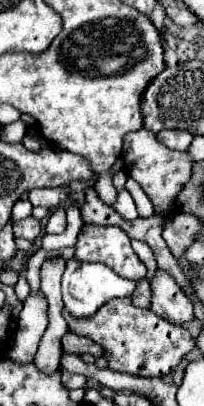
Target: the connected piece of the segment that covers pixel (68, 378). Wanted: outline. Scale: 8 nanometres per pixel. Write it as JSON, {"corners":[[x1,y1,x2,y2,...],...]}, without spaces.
{"corners":[[60,369,60,375,62,375,62,383,64,383,66,389,78,389,78,387,86,385,86,377,84,375,74,375,74,373,64,371,64,369]]}

